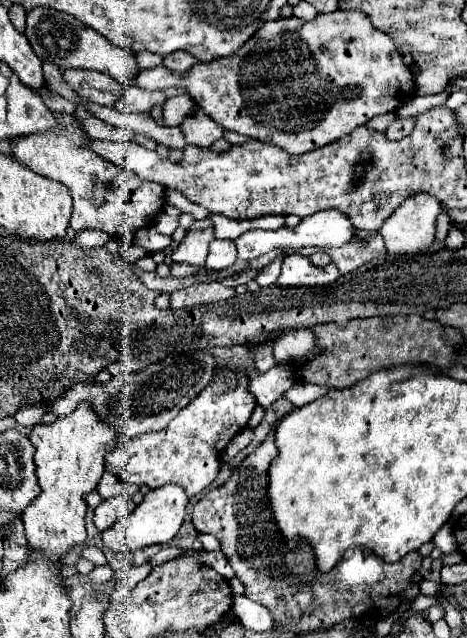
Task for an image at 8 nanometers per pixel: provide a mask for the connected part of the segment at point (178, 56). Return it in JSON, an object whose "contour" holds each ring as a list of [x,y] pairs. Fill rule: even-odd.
{"contour":[[[174,51],[174,53],[170,53],[170,55],[166,55],[164,57],[164,67],[168,67],[170,71],[178,71],[178,73],[182,73],[182,71],[188,71],[192,65],[194,65],[194,57],[192,55],[188,55],[186,51]]]}

